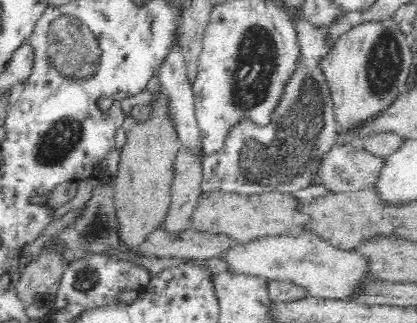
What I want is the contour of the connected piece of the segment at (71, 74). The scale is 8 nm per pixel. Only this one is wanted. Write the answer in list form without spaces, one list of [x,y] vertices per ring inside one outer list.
[[[61,16],[53,21],[52,37],[48,41],[46,65],[56,69],[66,78],[74,80],[92,79],[98,75],[98,67],[102,65],[102,48],[95,39],[94,33],[86,25],[80,24],[75,17]]]

